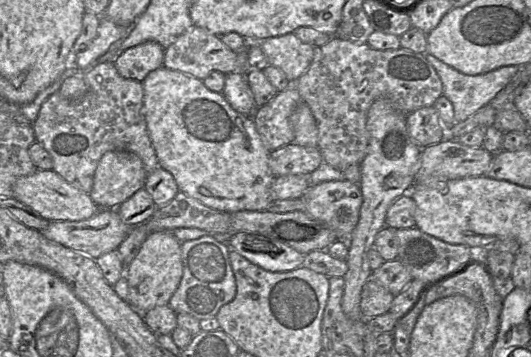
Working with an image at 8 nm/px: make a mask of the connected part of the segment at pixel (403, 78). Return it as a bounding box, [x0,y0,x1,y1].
[296,36,443,172]

